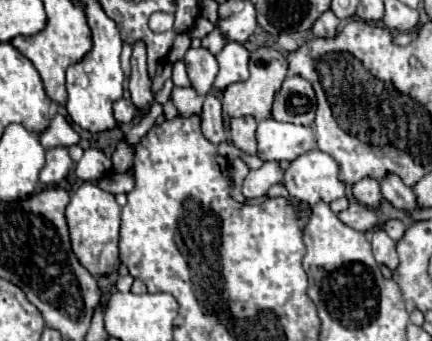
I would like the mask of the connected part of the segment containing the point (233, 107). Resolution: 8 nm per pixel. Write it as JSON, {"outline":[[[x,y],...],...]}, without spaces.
{"outline":[[[267,46],[257,48],[255,52],[251,52],[249,72],[251,72],[251,76],[245,82],[231,84],[223,92],[223,114],[227,114],[229,118],[253,116],[257,122],[261,122],[271,116],[271,104],[273,104],[275,92],[281,88],[285,74],[287,74],[287,58],[279,50],[273,50]]]}

